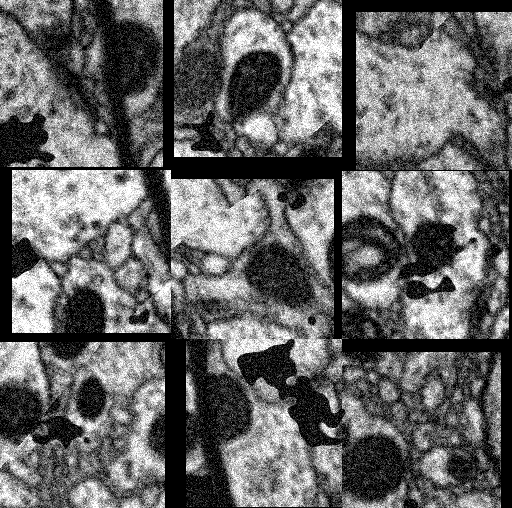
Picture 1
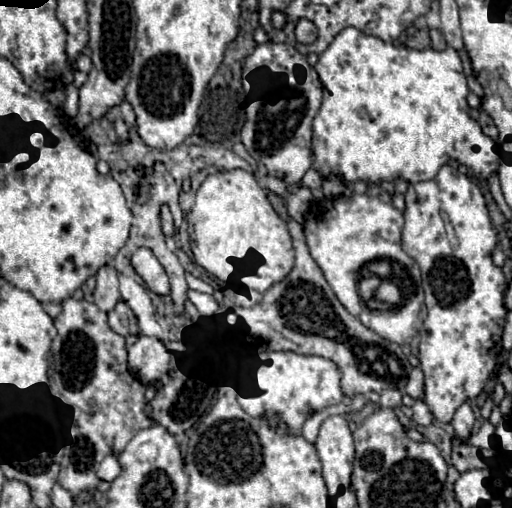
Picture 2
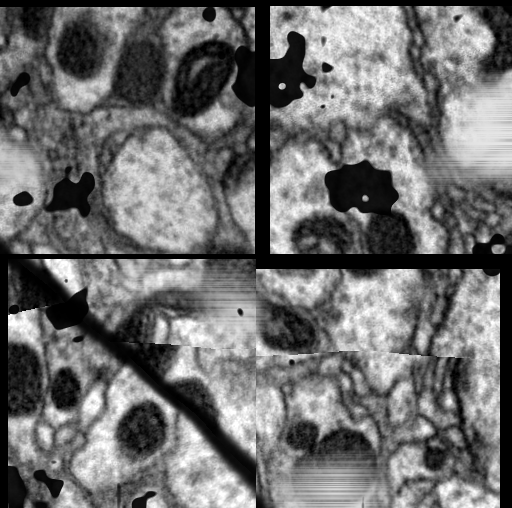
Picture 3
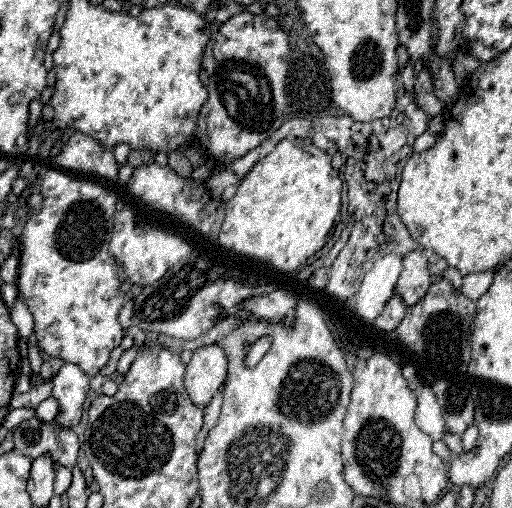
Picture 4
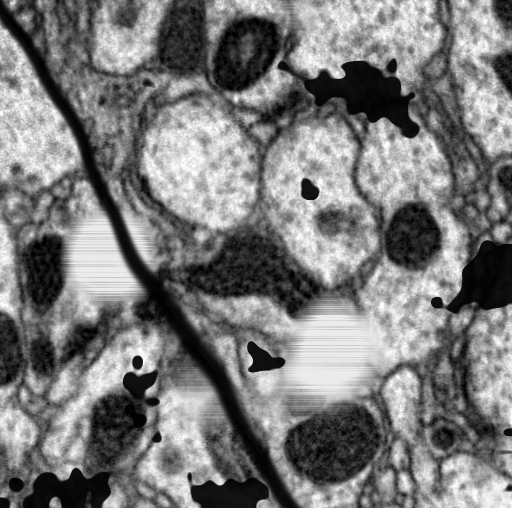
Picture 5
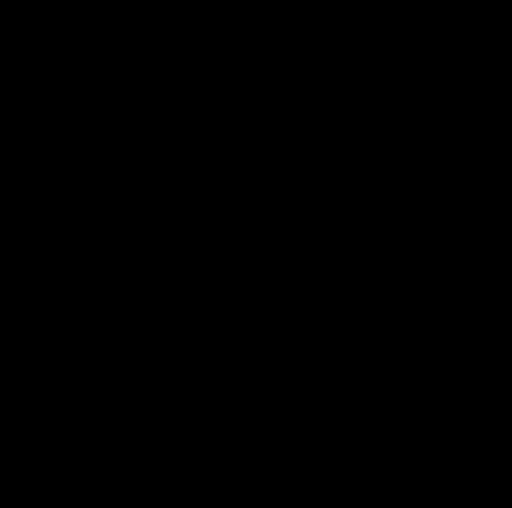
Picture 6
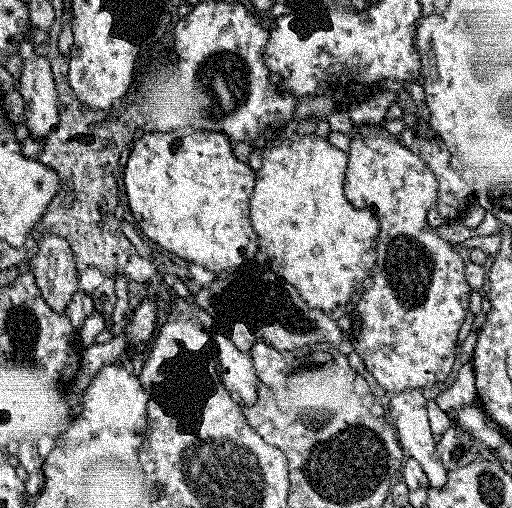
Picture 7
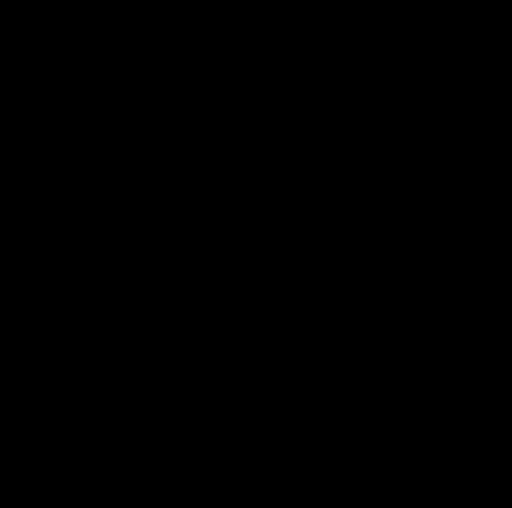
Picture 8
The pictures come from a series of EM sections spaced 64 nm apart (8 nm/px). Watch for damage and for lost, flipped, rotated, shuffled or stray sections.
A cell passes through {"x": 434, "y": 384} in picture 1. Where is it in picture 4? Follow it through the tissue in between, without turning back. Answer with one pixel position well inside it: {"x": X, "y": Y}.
{"x": 69, "y": 384}

